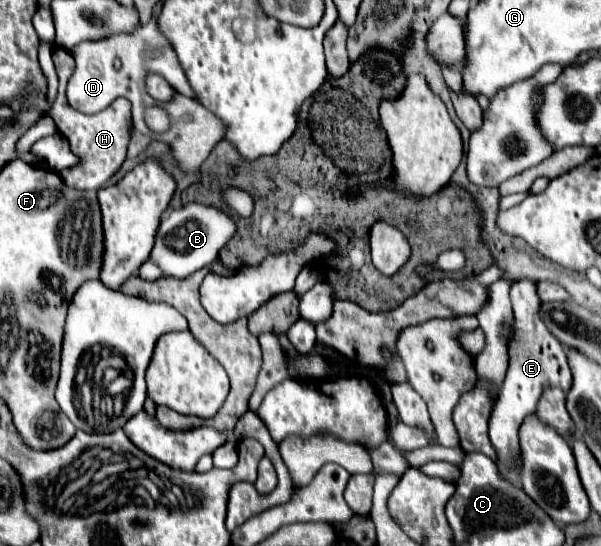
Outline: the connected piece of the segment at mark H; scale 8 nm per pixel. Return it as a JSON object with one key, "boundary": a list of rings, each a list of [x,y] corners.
{"boundary":[[[55,48],[52,54],[54,65],[56,65],[56,73],[60,79],[60,87],[58,87],[58,97],[52,105],[52,117],[56,121],[58,131],[66,137],[70,143],[70,151],[80,157],[82,164],[77,164],[65,171],[65,175],[60,175],[70,188],[88,191],[99,190],[106,185],[106,181],[120,169],[120,165],[126,159],[126,147],[128,147],[128,121],[130,121],[130,101],[120,97],[114,99],[112,105],[108,105],[104,111],[94,113],[94,115],[86,115],[76,111],[74,107],[68,107],[68,99],[66,99],[66,83],[72,77],[72,67],[76,67],[72,59],[72,55],[64,49]]]}

